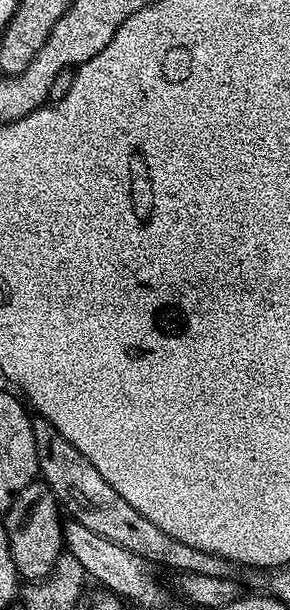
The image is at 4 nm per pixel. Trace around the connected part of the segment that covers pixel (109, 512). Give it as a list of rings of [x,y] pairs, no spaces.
[[[39,415],[32,417],[32,430],[34,431],[34,451],[38,455],[39,476],[44,484],[52,490],[59,502],[59,508],[71,520],[82,523],[82,527],[90,527],[94,535],[102,535],[102,539],[110,539],[110,543],[118,543],[118,547],[126,547],[126,551],[134,551],[142,559],[152,562],[153,566],[165,565],[168,569],[177,569],[177,574],[197,573],[211,577],[231,577],[234,573],[233,562],[222,559],[210,551],[198,551],[198,547],[190,547],[190,543],[178,543],[162,527],[157,527],[146,519],[102,475],[98,475],[98,467],[58,431],[45,417]]]

